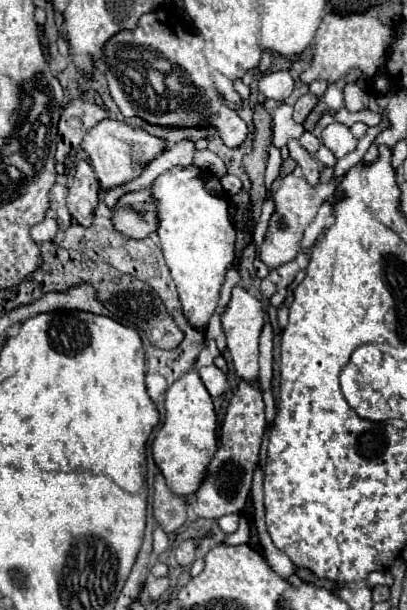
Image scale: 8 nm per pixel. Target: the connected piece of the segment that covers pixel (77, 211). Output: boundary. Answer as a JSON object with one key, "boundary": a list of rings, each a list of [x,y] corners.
{"boundary":[[[78,161],[72,185],[66,197],[72,223],[90,227],[94,219],[94,209],[98,207],[98,179],[94,169],[86,161]]]}

